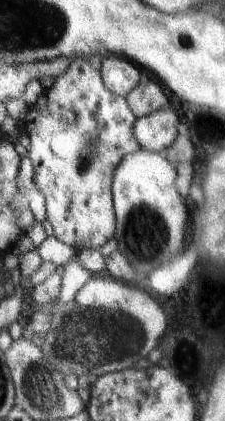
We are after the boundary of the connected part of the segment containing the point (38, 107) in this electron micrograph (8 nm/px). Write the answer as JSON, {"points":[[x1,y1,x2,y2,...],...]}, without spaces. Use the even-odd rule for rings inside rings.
{"points":[[72,57,69,68,54,79,37,102,27,108,22,123,30,137,28,157,34,168,34,181,46,202,46,219,54,230,54,236,76,252,83,248,100,249,114,237,116,216,112,197,112,174,124,156,141,149,135,135,136,115,127,98,113,94,105,86,101,69,95,60]]}

